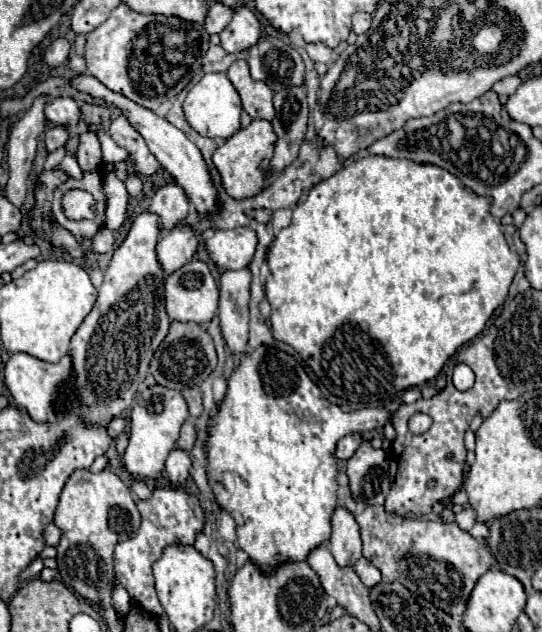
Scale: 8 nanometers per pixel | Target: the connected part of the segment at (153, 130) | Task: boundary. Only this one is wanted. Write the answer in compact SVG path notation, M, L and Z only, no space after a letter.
M80 73L80 75L76 75L76 77L70 79L70 85L72 85L74 89L82 91L82 93L88 93L88 95L92 95L92 97L96 97L96 99L106 101L106 105L110 105L110 107L120 109L122 115L128 117L128 121L132 123L132 127L144 137L148 149L154 153L154 157L160 161L160 165L174 177L174 181L176 181L178 185L184 187L184 191L188 193L192 205L196 207L196 211L198 211L198 213L214 213L214 211L216 211L216 207L218 207L216 189L214 189L214 181L212 181L212 177L210 177L208 165L204 163L200 149L198 149L180 129L176 129L176 127L174 127L172 123L168 123L166 119L158 117L154 111L150 111L150 109L146 109L146 107L142 107L142 105L136 105L134 101L130 101L128 97L124 97L124 95L120 95L120 93L110 91L106 85L102 85L102 83L100 83L96 77L92 77L92 75Z

